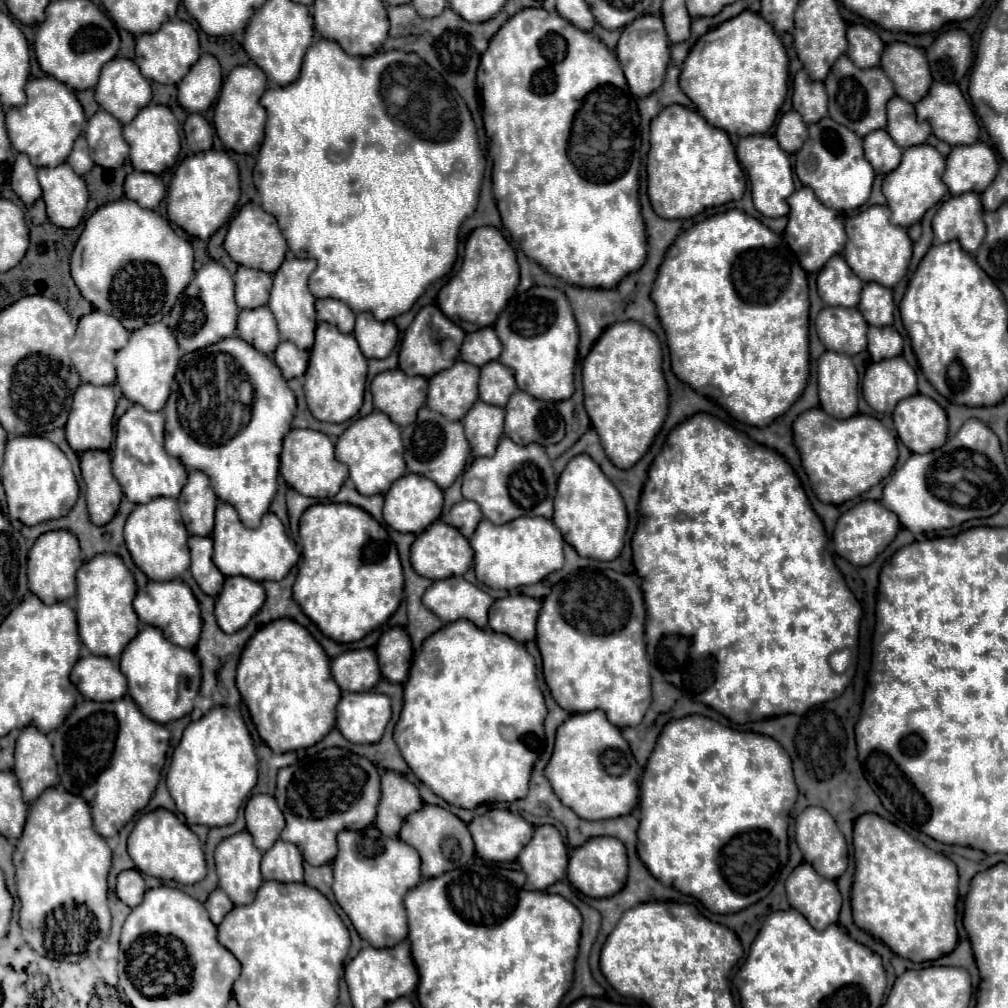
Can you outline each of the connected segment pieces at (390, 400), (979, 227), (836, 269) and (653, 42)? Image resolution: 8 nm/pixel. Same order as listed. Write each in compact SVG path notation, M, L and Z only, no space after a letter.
M399 368L387 370L387 372L381 372L373 378L371 394L373 394L373 402L375 402L377 410L385 412L395 424L409 426L417 418L417 410L425 404L427 378L423 378L423 376L405 376L405 372L401 372Z
M967 192L943 202L933 218L933 232L937 242L957 240L965 252L977 252L985 238L981 196Z
M833 256L817 278L817 294L827 306L855 308L859 304L861 288L863 282L845 264L843 256Z
M641 16L633 24L625 26L619 44L617 44L617 60L625 72L629 90L637 98L645 98L655 92L665 78L665 70L669 66L669 40L665 36L663 20L659 16Z

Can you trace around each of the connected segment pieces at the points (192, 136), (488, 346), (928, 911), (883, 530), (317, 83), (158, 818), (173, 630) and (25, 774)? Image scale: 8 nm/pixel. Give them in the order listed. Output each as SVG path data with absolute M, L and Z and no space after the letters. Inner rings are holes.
M191 114L185 120L185 136L187 136L187 144L193 152L209 150L213 146L213 140L211 140L213 128L201 114Z
M491 326L481 328L481 330L465 336L465 342L461 346L461 360L481 368L489 360L497 360L501 350L503 348L501 348L501 342L499 342L495 330Z
M877 814L857 818L853 850L855 880L851 906L855 924L911 962L929 962L949 954L959 938L955 926L959 898L957 866Z
M863 500L839 518L833 532L833 546L835 546L835 552L845 560L849 560L851 564L869 566L877 558L877 554L881 554L893 542L899 528L901 524L897 516L893 516L893 512L889 512L881 502Z
M319 40L307 50L299 80L283 88L281 86L269 88L261 96L261 106L267 110L267 124L265 124L265 140L261 144L257 164L253 170L253 180L261 196L261 206L271 216L277 216L277 224L289 244L289 250L297 258L317 260L317 268L309 276L309 290L313 292L313 296L341 300L349 304L349 308L353 308L355 314L373 312L377 320L391 320L411 310L417 298L425 294L429 284L451 272L457 260L459 228L463 220L469 218L477 208L485 158L481 154L475 122L471 118L471 112L467 110L465 100L457 94L455 88L451 88L431 66L427 66L413 52L391 50L391 52L379 52L369 58L353 58L345 54L337 42ZM395 86L405 86L409 90L407 102L397 104L397 98L391 100L391 90L395 92Z
M153 810L143 814L133 832L129 834L129 856L141 874L149 874L161 880L175 880L179 884L195 884L205 878L205 854L199 838L169 810Z
M169 580L169 582L149 582L143 590L137 592L133 600L133 608L143 624L155 626L163 632L167 640L181 648L193 650L197 646L199 634L201 634L201 614L199 604L191 592L191 588L181 580Z
M37 728L21 730L15 746L15 776L19 778L23 800L31 804L45 788L57 784L57 762L51 742Z

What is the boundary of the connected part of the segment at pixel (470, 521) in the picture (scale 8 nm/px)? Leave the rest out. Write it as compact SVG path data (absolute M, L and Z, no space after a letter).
M463 500L463 502L455 504L449 512L449 524L453 528L457 528L465 538L473 536L473 532L477 528L477 524L481 522L481 518L483 518L481 508L471 500Z

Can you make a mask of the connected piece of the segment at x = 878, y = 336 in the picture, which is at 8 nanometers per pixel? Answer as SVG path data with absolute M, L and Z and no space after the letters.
M869 328L869 354L873 358L873 362L877 360L885 360L885 358L893 358L899 356L903 350L903 338L895 328Z

